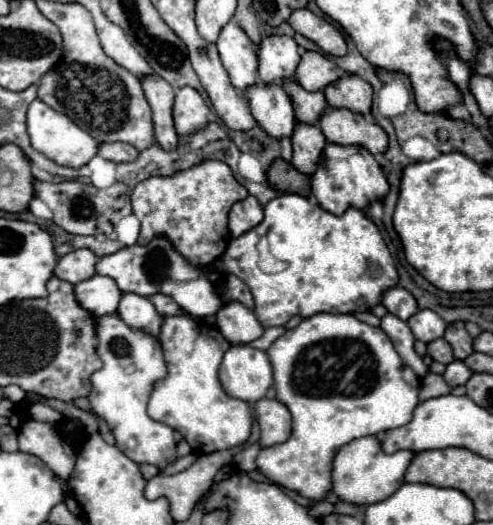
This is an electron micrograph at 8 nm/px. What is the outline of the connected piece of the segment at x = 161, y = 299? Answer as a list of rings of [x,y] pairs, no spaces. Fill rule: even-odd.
[[[153,294],[153,296],[149,296],[149,300],[151,300],[151,304],[157,308],[157,312],[163,314],[163,316],[173,316],[173,314],[177,314],[177,312],[183,312],[171,296]]]

